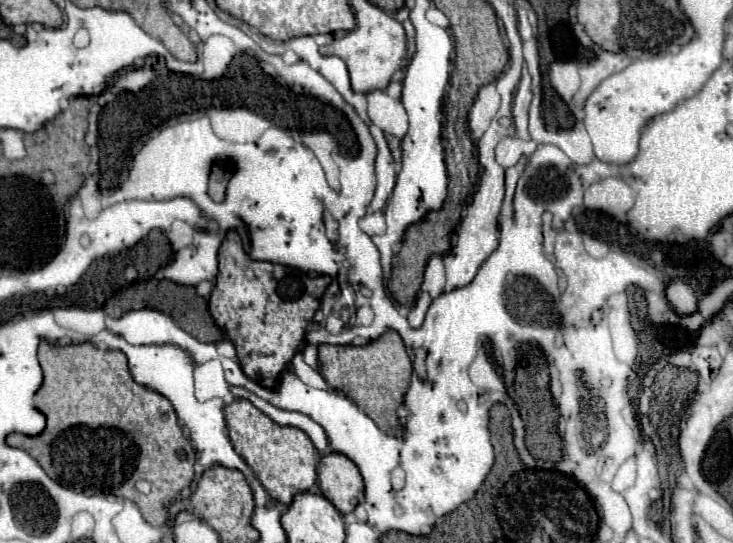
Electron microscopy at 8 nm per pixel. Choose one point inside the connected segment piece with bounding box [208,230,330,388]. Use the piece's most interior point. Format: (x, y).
(264, 308)

